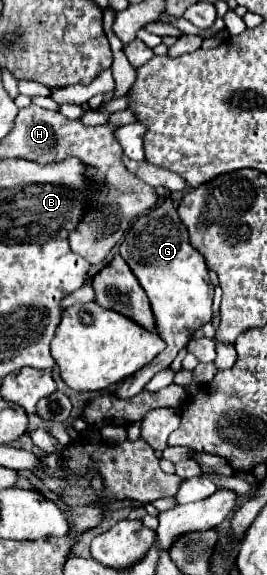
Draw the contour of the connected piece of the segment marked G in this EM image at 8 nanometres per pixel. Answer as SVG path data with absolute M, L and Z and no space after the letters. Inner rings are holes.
M170 199L134 221L120 245L120 255L148 293L158 333L166 341L166 349L148 367L140 369L136 377L126 379L120 387L112 391L114 397L128 399L140 393L158 371L166 369L174 361L178 351L186 347L190 337L212 319L214 285L208 277L204 257L190 245L188 231Z

